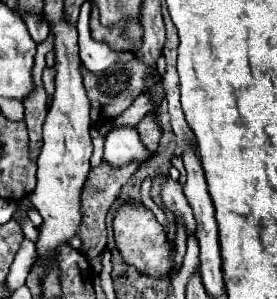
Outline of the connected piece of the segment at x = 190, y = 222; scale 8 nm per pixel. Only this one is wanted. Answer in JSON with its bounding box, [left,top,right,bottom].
[161,180,195,234]

